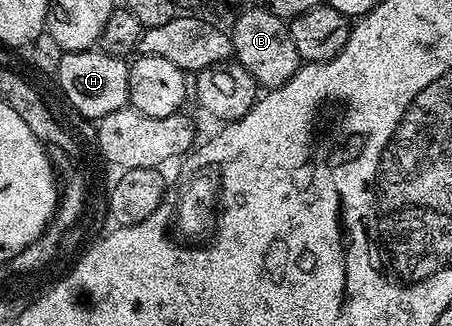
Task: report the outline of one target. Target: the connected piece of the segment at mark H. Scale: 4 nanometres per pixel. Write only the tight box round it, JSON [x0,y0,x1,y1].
[57,50,131,122]

